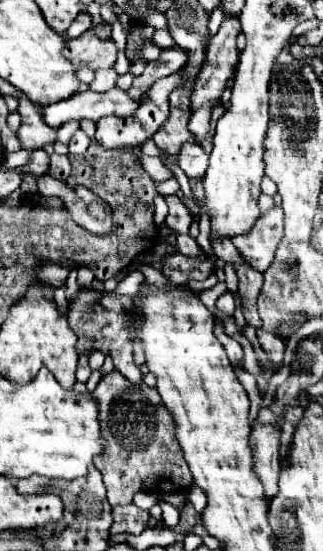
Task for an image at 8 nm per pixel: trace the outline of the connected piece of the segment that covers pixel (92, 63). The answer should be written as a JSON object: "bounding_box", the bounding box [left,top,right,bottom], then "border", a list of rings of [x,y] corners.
{"bounding_box":[64,27,118,71],"border":[[[92,27],[84,35],[68,41],[68,51],[64,51],[64,55],[68,55],[76,63],[76,67],[90,67],[94,71],[114,67],[118,47],[112,37],[100,39],[96,31],[98,27]]]}

